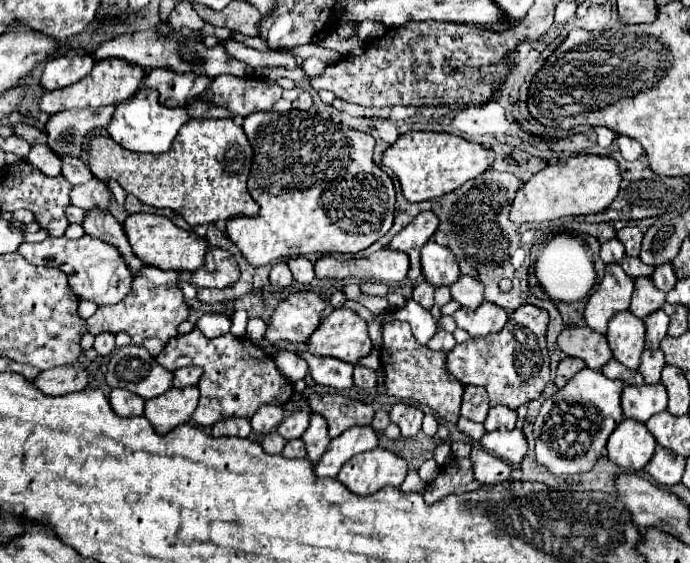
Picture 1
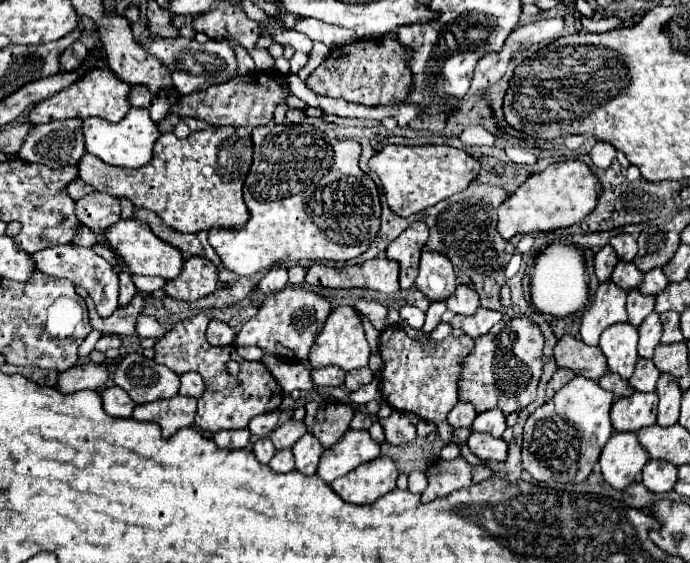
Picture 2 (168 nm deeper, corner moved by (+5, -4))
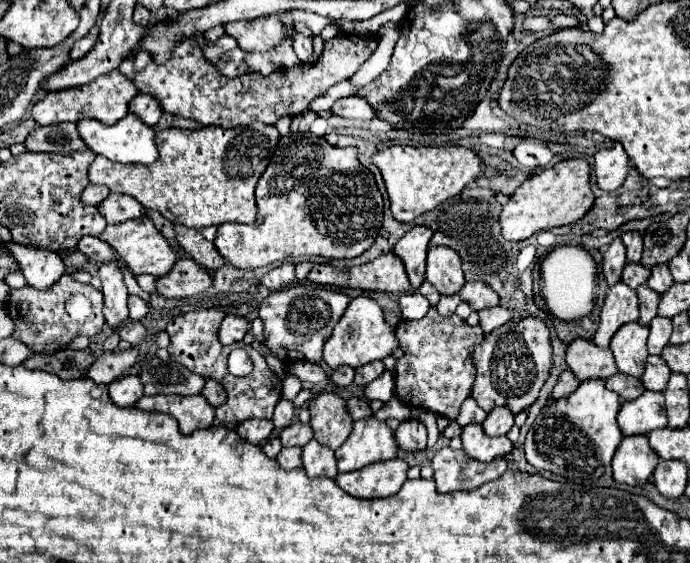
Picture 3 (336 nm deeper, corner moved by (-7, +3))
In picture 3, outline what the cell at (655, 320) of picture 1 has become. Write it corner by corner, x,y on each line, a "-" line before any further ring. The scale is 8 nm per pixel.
654,317
650,323
650,337
648,337
648,351
652,355
660,355
664,345
672,335
672,321
668,317

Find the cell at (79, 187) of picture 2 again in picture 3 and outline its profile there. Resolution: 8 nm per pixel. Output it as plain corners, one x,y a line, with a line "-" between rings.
88,185
84,191
82,191
82,201
86,205
98,205
100,201
104,201
108,197
108,187
104,185

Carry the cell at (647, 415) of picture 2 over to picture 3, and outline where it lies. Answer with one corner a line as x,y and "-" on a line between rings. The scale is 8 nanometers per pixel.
644,391
640,399
622,403
618,425
624,435
648,435
654,429
666,427
664,395
660,391

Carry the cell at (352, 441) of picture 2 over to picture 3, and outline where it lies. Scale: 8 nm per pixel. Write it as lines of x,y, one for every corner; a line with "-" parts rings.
376,417
360,419
354,423
350,437
336,449
338,471
356,471
376,461
394,459
396,451
398,443
384,421

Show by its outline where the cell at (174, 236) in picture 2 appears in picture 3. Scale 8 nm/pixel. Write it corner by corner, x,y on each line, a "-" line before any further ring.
178,223
174,225
174,233
176,233
176,241
178,245
192,255
192,259
196,263
200,263
202,267
206,267
208,271
216,271
218,267
224,265
224,257
218,255
216,247
212,241
206,241
198,229
188,229
188,227
180,227

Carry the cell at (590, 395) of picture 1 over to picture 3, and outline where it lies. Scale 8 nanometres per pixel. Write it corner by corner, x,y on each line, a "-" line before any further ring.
602,379
582,381
572,395
556,399
540,411
526,435
526,461
538,471
550,471
566,479
598,479
606,473
622,439
622,431
616,423
618,409
620,397
614,391
608,391

